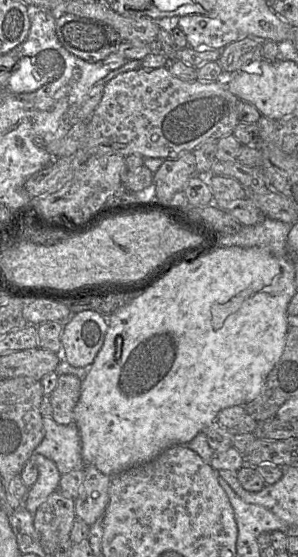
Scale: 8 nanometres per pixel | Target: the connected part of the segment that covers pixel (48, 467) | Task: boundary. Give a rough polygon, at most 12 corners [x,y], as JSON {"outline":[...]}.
{"outline":[[34,452],[38,477],[22,505],[34,514],[58,489],[61,474],[56,464]]}

